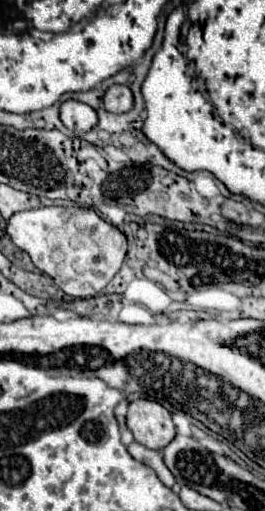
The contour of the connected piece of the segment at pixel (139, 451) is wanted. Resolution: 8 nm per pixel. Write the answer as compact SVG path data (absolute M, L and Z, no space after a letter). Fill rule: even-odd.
M132 442L132 444L128 446L128 452L130 452L130 456L132 456L134 460L150 466L150 468L158 474L158 478L162 480L164 486L168 486L168 488L174 486L176 480L174 480L174 476L170 474L170 470L166 468L166 464L162 462L162 454L160 454L158 450L150 450L150 448L146 448L146 446L138 444L138 442Z

